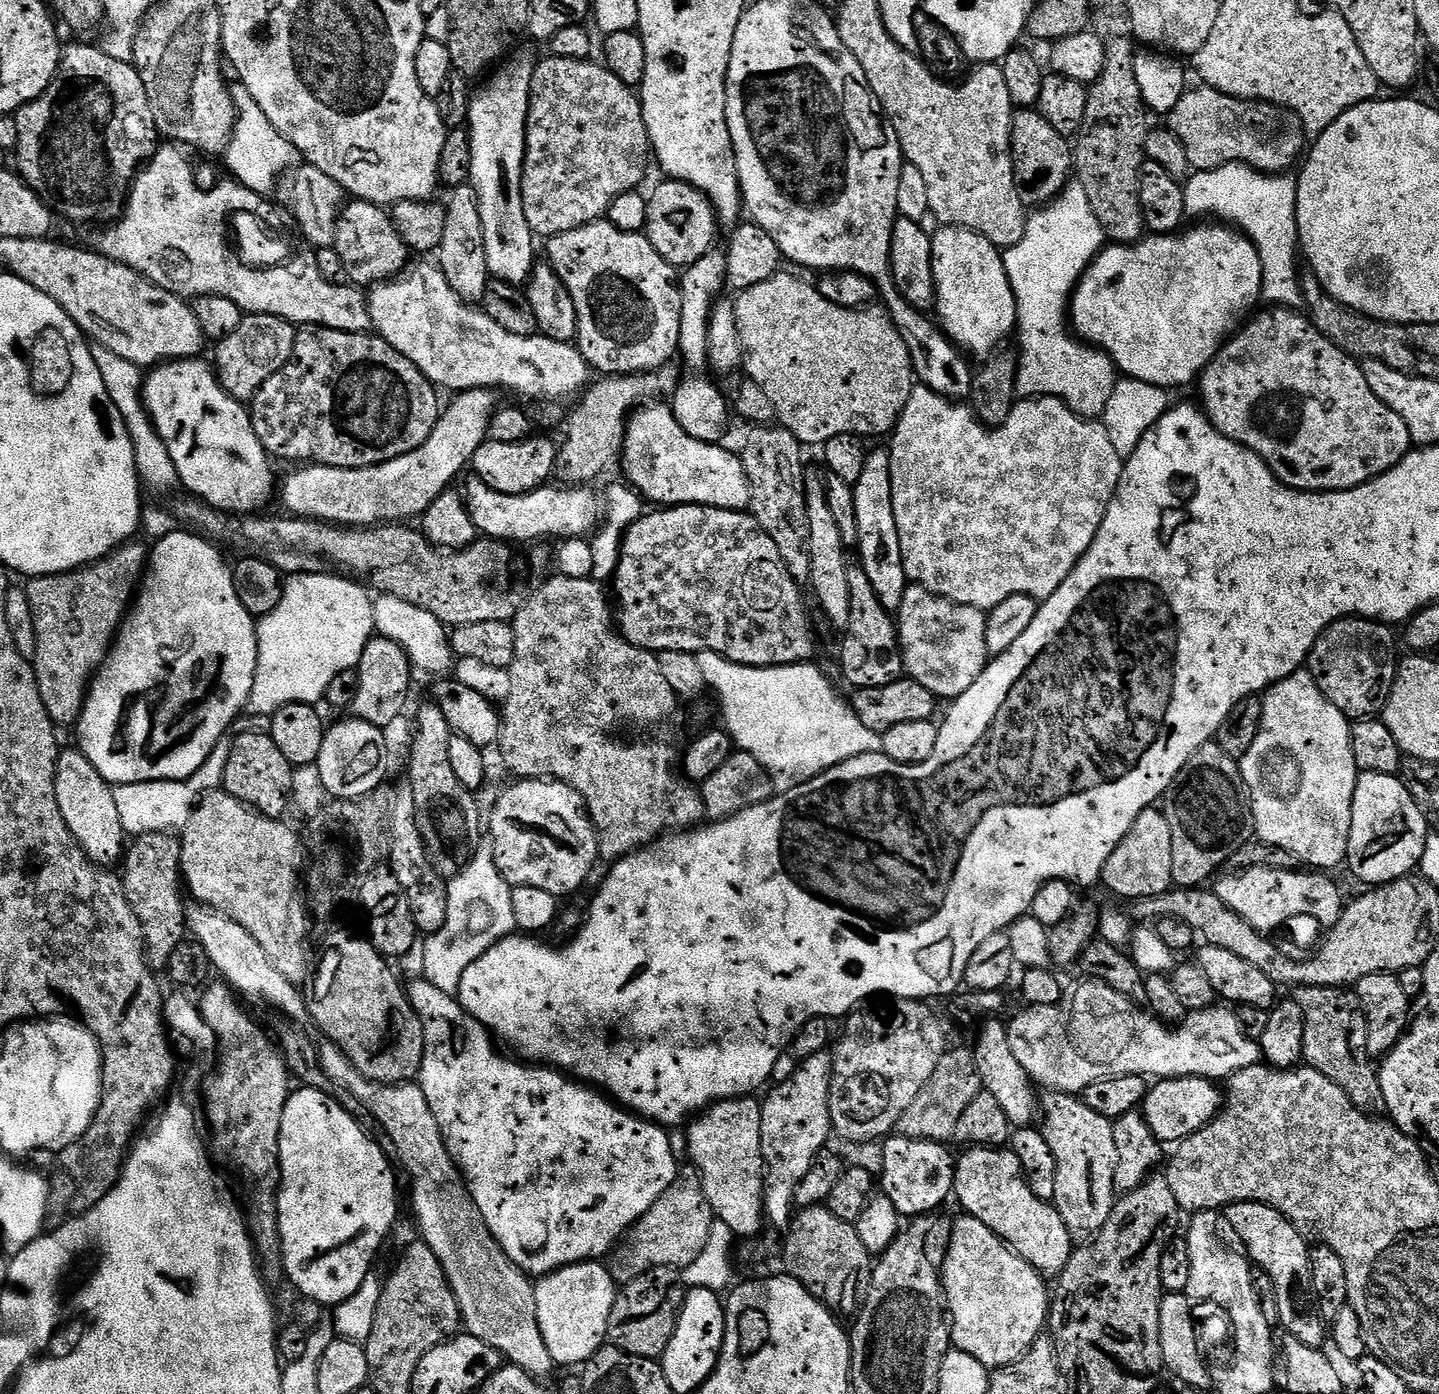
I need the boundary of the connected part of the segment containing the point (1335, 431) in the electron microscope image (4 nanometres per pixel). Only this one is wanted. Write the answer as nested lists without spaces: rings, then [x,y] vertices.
[[[1279,306],[1267,310],[1249,319],[1198,377],[1199,403],[1218,431],[1256,452],[1283,484],[1302,492],[1357,488],[1408,455],[1413,443],[1406,422],[1370,390],[1363,367],[1322,335],[1303,311]]]

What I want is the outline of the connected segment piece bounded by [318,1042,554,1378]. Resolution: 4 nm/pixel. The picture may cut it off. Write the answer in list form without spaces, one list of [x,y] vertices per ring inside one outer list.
[[[321,1043],[318,1051],[320,1065],[329,1081],[337,1080],[352,1092],[358,1105],[370,1111],[397,1142],[399,1163],[404,1164],[403,1171],[411,1176],[410,1195],[420,1223],[419,1235],[441,1262],[456,1295],[467,1335],[498,1350],[507,1363],[517,1364],[537,1378],[548,1378],[554,1365],[546,1342],[542,1342],[533,1281],[502,1250],[494,1234],[490,1234],[490,1226],[486,1226],[468,1182],[446,1146],[434,1110],[430,1110],[430,1102],[426,1102],[419,1083],[379,1084],[367,1080],[337,1044]]]

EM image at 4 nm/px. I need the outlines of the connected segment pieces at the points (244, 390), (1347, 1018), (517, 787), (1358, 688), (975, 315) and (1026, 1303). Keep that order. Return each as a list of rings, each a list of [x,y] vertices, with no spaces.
[[[245,315],[238,330],[215,345],[214,371],[222,390],[226,390],[226,394],[230,394],[235,400],[251,402],[254,394],[262,390],[262,385],[272,375],[278,374],[282,366],[286,366],[294,350],[297,331],[297,325],[277,316]]]
[[[1301,986],[1293,989],[1292,999],[1304,1014],[1305,1063],[1347,1092],[1357,1108],[1385,1113],[1385,1094],[1382,1092],[1379,1073],[1375,1065],[1368,1062],[1365,1054],[1354,1047],[1352,1040],[1354,1035],[1365,1035],[1368,1030],[1362,1015],[1363,1008],[1355,991],[1345,987]]]
[[[524,778],[512,782],[508,789],[496,800],[492,817],[487,817],[486,832],[492,835],[490,847],[500,877],[520,890],[549,892],[554,898],[568,896],[584,884],[584,879],[592,872],[592,867],[601,859],[596,828],[592,824],[584,799],[577,790],[558,780],[547,778]]]
[[[1349,616],[1346,620],[1339,620],[1330,625],[1313,646],[1312,655],[1306,661],[1307,667],[1316,679],[1317,686],[1324,691],[1325,698],[1334,706],[1338,706],[1344,716],[1351,718],[1354,713],[1361,712],[1365,718],[1376,718],[1388,705],[1398,667],[1396,636],[1392,632],[1395,631],[1379,620]]]
[[[940,226],[936,230],[931,238],[932,273],[936,283],[934,312],[938,323],[969,357],[991,357],[1003,345],[1000,343],[1018,328],[1016,299],[1004,269],[1001,249],[972,229]]]
[[[964,1214],[956,1225],[952,1224],[947,1237],[948,1257],[942,1262],[942,1279],[950,1313],[952,1342],[955,1351],[978,1358],[989,1370],[1004,1368],[1022,1359],[1030,1345],[1045,1331],[1050,1320],[1050,1288],[1045,1277],[1034,1266],[1026,1263],[1004,1241],[999,1240],[978,1218]]]

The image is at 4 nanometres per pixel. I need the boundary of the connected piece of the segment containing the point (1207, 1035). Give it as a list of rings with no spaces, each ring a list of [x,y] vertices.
[[[1088,978],[1083,982],[1085,984],[1078,985],[1073,992],[1065,991],[1059,1004],[1025,1007],[1025,1012],[1018,1013],[1007,1025],[1014,1057],[1037,1085],[1045,1084],[1045,1089],[1082,1094],[1091,1084],[1119,1076],[1165,1080],[1175,1080],[1178,1076],[1203,1076],[1205,1080],[1224,1082],[1238,1070],[1261,1063],[1262,1049],[1257,1037],[1244,1029],[1243,1022],[1231,1012],[1231,1007],[1213,1006],[1189,1011],[1183,1020],[1169,1026],[1137,1001],[1118,994],[1118,990],[1100,980]]]

